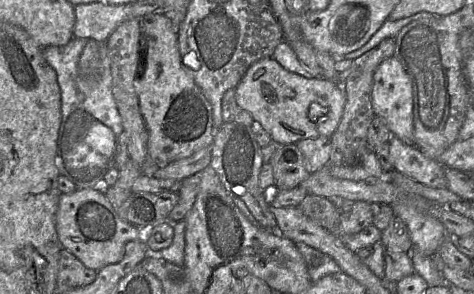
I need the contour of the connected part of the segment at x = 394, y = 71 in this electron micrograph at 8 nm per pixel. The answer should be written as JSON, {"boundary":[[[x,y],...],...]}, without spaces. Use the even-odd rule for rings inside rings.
{"boundary":[[[394,56],[384,60],[374,72],[371,105],[374,114],[385,120],[392,136],[414,145],[412,82],[402,64]]]}

